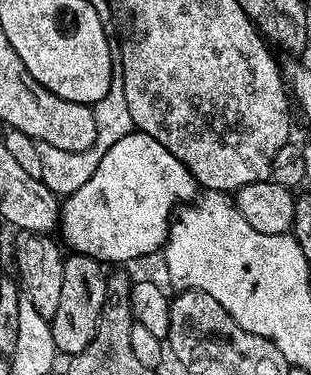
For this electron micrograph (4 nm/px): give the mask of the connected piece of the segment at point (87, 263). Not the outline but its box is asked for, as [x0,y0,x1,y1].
[49,253,108,355]

